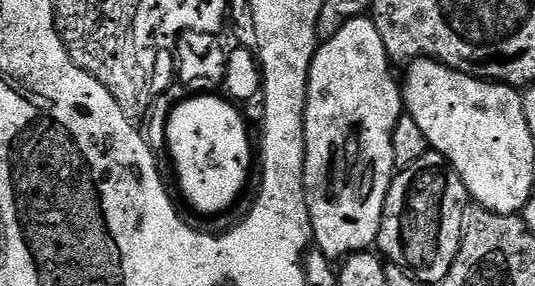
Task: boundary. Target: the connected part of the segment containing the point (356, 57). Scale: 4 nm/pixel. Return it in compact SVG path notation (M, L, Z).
M365 16L349 19L333 39L322 42L311 60L311 70L307 72L303 190L307 196L314 248L332 259L370 250L379 240L385 199L391 178L397 172L393 157L394 128L405 113L403 90L397 77L391 74L391 68L393 62L385 51L385 43L381 43L381 35L377 35L377 27L370 16Z

